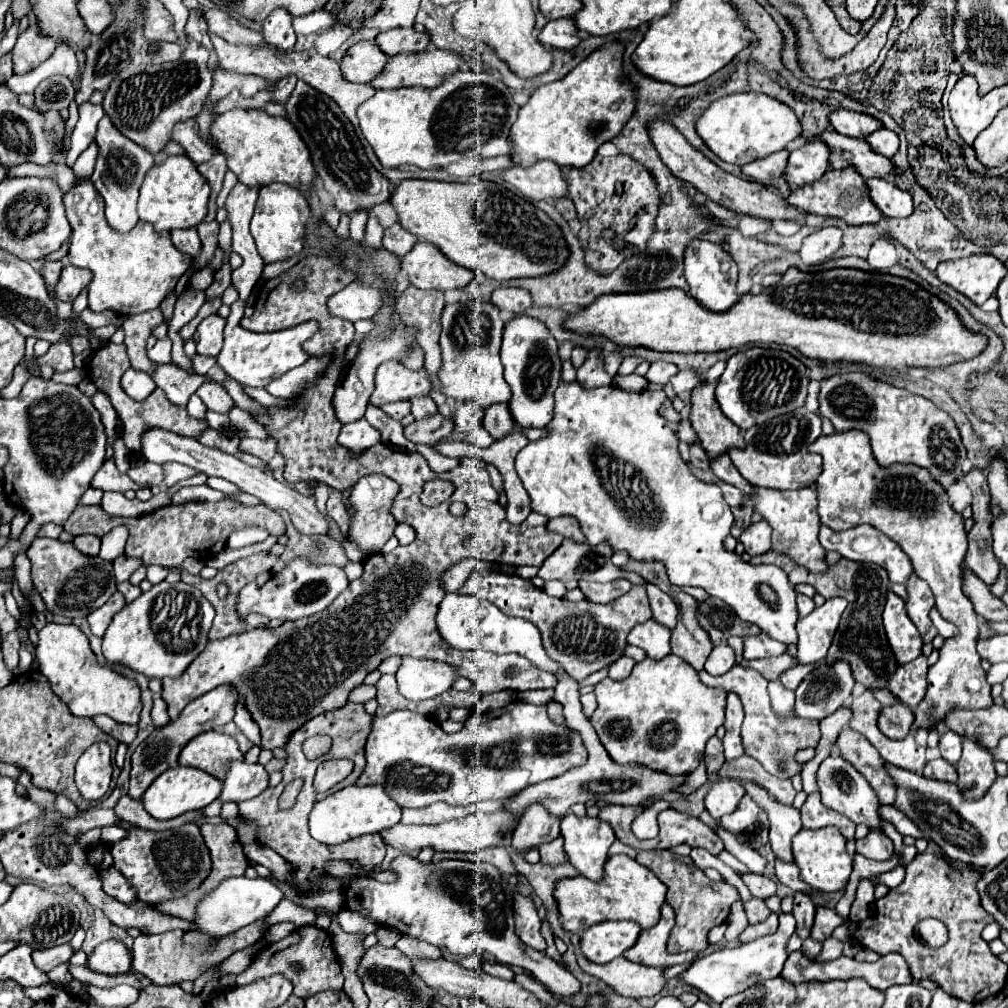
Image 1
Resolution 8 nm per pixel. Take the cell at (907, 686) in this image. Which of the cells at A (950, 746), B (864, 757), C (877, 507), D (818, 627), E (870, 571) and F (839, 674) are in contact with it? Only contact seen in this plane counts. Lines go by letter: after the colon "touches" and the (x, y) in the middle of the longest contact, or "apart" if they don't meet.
A: apart
B: apart
C: touches (926, 688)
D: apart
E: touches (890, 677)
F: apart

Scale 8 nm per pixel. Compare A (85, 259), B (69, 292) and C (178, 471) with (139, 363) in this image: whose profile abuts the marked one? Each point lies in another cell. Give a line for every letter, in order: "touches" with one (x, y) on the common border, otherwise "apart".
A: touches (140, 312)
B: apart
C: apart

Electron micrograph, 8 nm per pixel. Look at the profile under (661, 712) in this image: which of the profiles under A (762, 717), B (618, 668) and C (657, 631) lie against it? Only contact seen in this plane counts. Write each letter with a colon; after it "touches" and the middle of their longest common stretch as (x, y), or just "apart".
A: touches (710, 686)
B: touches (625, 678)
C: touches (657, 660)

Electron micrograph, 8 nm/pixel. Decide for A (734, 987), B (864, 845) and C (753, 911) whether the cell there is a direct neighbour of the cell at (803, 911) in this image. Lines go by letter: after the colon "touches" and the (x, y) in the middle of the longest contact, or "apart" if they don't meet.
A: touches (795, 922)
B: apart
C: apart

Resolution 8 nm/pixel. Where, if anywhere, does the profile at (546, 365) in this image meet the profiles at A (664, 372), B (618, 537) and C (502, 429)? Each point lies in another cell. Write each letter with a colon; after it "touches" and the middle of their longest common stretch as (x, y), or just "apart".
A: apart
B: touches (553, 404)
C: touches (510, 414)

